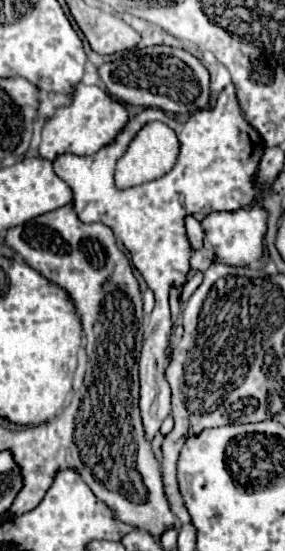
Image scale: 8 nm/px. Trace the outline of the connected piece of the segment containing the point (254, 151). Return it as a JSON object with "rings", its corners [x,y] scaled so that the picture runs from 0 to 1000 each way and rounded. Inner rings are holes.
{"rings":[[[804,152],[775,163],[747,200],[691,200],[656,221],[628,221],[558,196],[516,196],[495,207],[453,214],[453,221],[404,247],[400,260],[361,265],[340,279],[228,279],[186,294],[193,316],[256,345],[256,377],[277,399],[354,403],[382,410],[396,425],[439,443],[460,461],[460,475],[502,497],[516,519],[544,534],[544,563],[523,574],[523,592],[509,592],[502,635],[488,650],[488,737],[516,799],[537,799],[565,766],[600,748],[600,704],[579,686],[579,668],[593,661],[579,635],[600,606],[593,530],[607,519],[628,523],[649,515],[670,490],[663,472],[677,465],[677,450],[649,417],[649,396],[663,388],[705,392],[719,388],[719,377],[740,377],[740,385],[825,385],[839,377],[881,374],[902,352],[902,305],[916,283],[923,254],[909,240],[860,218],[825,178],[825,156]],[[509,214],[565,218],[628,240],[635,276],[607,309],[572,323],[418,345],[400,330],[407,294],[439,278],[474,240],[509,225]]]}

